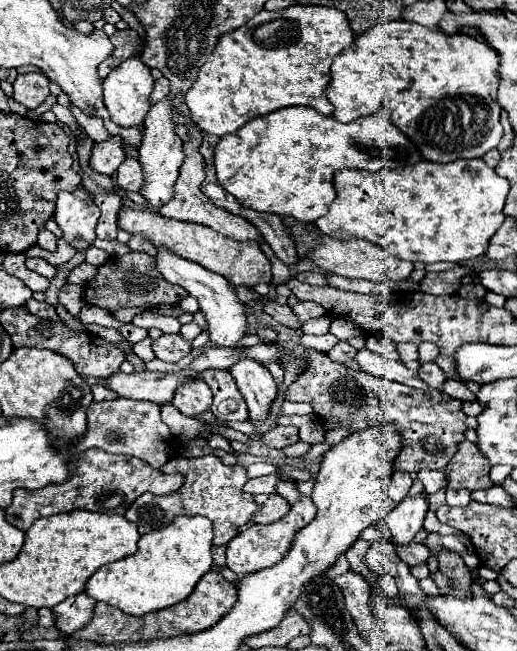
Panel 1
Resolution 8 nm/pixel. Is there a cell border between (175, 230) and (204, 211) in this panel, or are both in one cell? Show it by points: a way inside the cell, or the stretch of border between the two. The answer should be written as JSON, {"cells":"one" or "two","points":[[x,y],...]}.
{"cells":"two","points":[[158,212],[162,217],[205,225],[226,237],[230,237],[234,241],[252,240],[260,244]]}

